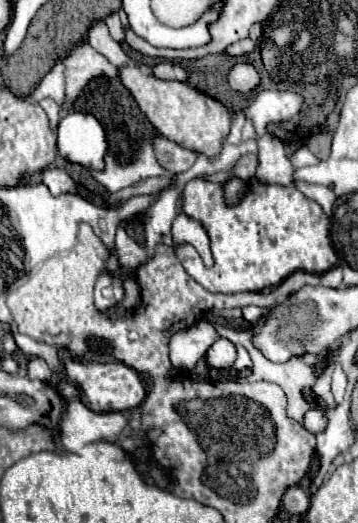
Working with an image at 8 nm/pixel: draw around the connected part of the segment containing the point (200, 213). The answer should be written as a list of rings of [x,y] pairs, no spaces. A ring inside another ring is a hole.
[[[191,179],[183,189],[183,213],[187,213],[193,219],[199,219],[207,235],[211,239],[211,253],[213,253],[213,267],[205,267],[203,259],[195,251],[193,245],[177,245],[175,255],[185,267],[185,271],[207,291],[219,291],[219,293],[239,293],[239,291],[263,291],[267,287],[277,287],[283,279],[287,279],[295,271],[307,271],[313,275],[321,275],[335,267],[337,255],[329,241],[329,217],[323,213],[323,209],[307,199],[301,191],[295,187],[279,187],[279,185],[261,185],[261,183],[249,183],[243,199],[235,207],[227,207],[223,199],[223,187],[219,183],[209,183],[203,179]]]

